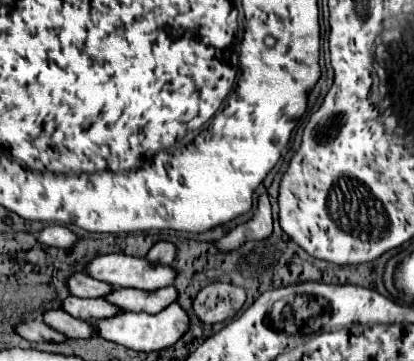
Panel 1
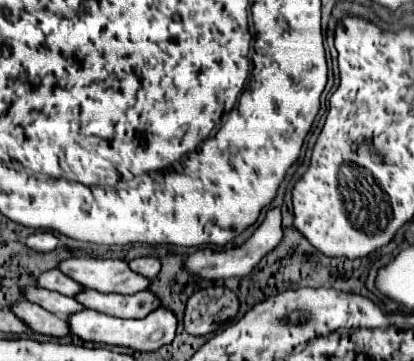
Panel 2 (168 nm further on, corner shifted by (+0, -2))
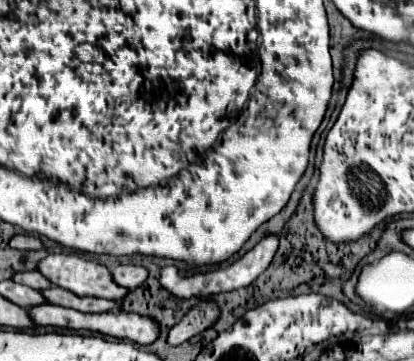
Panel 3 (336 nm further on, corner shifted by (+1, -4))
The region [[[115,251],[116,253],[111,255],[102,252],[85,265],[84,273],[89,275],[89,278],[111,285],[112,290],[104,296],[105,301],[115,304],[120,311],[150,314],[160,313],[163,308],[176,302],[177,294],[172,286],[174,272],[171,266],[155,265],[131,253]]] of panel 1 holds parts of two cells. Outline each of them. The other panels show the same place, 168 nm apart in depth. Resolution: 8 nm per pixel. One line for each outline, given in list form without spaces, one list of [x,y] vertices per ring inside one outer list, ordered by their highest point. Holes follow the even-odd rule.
[[[118,250],[111,255],[102,252],[85,265],[84,273],[111,288],[135,288],[154,291],[172,285],[174,272],[171,266],[159,266]]]
[[[172,285],[160,287],[154,291],[145,291],[135,288],[112,288],[105,295],[105,301],[115,304],[120,311],[160,313],[163,308],[176,302],[176,290]]]

